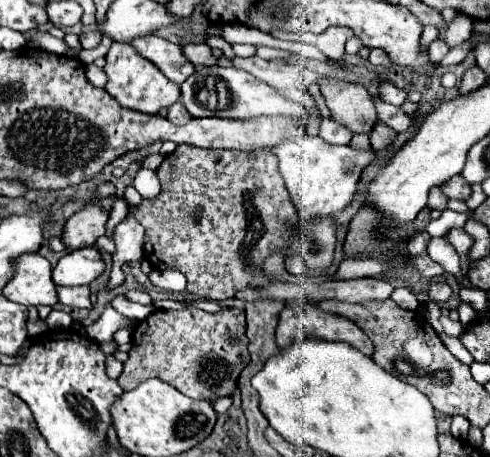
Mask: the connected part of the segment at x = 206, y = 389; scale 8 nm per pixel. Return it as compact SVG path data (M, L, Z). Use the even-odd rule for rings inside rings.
M184 308L184 310L166 310L166 312L152 312L146 320L142 320L134 328L132 336L132 348L128 352L128 360L124 362L124 372L118 378L120 386L124 390L132 390L144 380L160 378L162 382L168 382L170 386L178 388L182 394L196 398L196 400L210 400L230 396L236 388L238 376L244 370L244 366L250 360L248 352L248 338L246 338L246 316L240 308L224 308L224 314L206 314L196 308Z

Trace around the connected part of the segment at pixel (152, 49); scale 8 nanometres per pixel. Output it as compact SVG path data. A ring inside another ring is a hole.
M144 36L140 40L132 40L130 46L138 54L154 62L162 70L162 74L166 74L166 78L170 78L176 84L182 84L188 76L196 72L196 68L184 58L182 46L170 40L158 36Z

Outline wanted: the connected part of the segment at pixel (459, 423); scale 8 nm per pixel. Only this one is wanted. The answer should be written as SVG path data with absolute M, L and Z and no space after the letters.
M454 416L454 420L452 420L452 434L454 434L456 438L466 440L466 438L468 438L468 428L470 428L468 418L464 418L464 416Z

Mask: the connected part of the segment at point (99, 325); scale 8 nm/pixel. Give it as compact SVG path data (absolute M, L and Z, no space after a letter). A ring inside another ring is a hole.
M108 302L104 314L102 314L94 324L86 326L86 336L88 336L90 340L94 340L94 342L108 342L108 340L114 336L116 330L120 330L120 328L132 328L132 326L134 326L132 322L134 322L134 320L118 314L118 312L110 306L110 302Z

